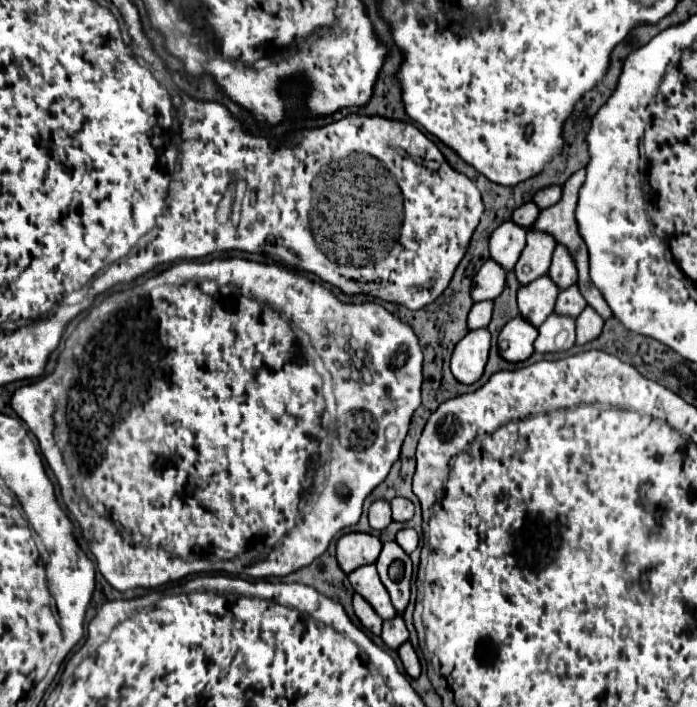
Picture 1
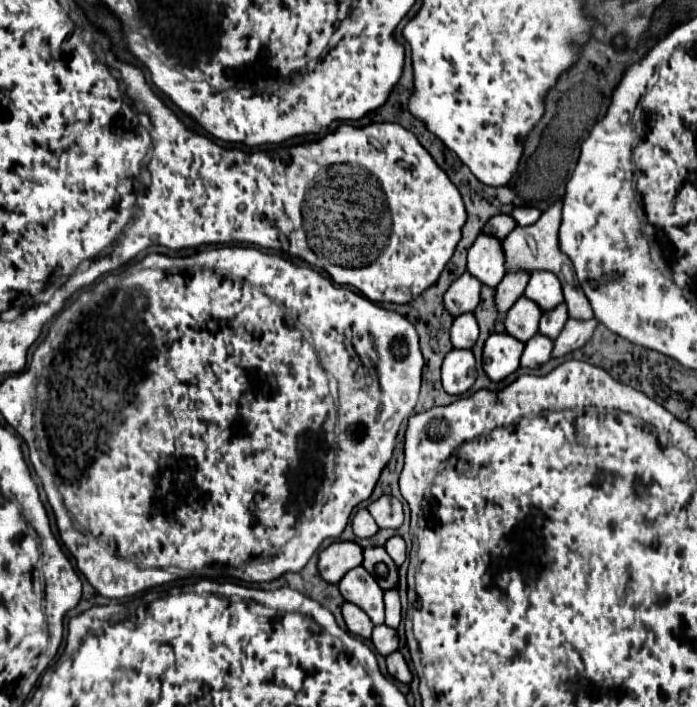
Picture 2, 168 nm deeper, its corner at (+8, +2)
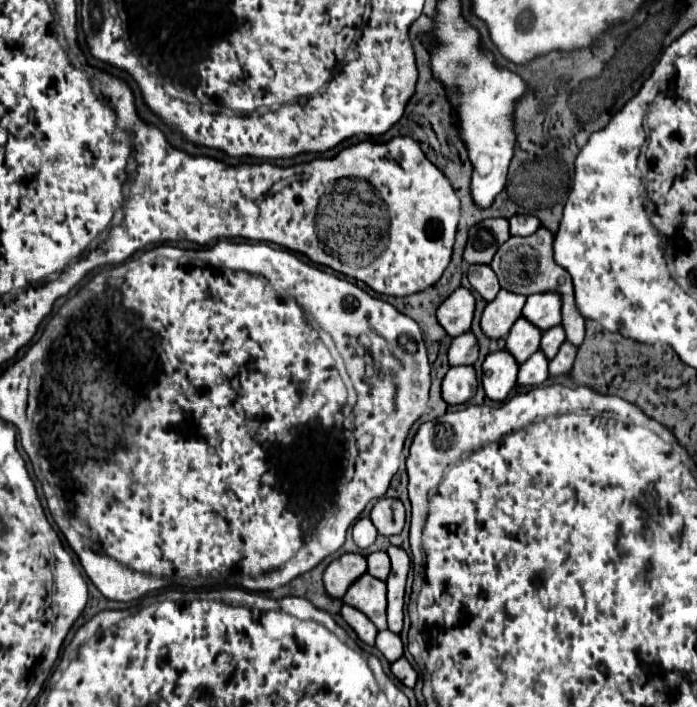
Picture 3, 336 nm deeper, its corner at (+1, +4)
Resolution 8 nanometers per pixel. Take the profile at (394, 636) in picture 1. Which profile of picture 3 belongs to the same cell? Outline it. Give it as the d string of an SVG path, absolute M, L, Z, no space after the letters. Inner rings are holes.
M383 630L377 634L377 650L387 658L389 664L393 664L395 660L399 660L403 656L403 644L401 638L389 630Z

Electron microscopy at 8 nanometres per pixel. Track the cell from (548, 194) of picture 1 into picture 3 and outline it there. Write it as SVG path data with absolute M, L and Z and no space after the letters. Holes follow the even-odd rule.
M517 214L509 220L509 232L511 236L531 236L539 230L539 220L529 214Z

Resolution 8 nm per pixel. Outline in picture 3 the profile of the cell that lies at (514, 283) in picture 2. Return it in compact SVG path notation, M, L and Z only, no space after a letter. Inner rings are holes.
M501 290L493 302L489 302L481 316L481 330L487 338L499 340L505 338L515 324L515 320L521 316L525 304L525 296L517 296L513 292Z

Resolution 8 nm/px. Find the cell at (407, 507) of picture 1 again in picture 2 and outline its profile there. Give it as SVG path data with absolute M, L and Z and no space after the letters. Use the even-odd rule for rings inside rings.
M380 496L368 506L368 510L380 528L400 528L404 522L402 502L394 496Z

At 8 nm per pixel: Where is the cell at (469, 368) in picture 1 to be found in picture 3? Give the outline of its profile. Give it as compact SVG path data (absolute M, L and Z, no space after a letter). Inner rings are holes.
M473 366L469 368L449 368L447 376L443 378L441 396L449 406L465 404L477 390L477 376Z

